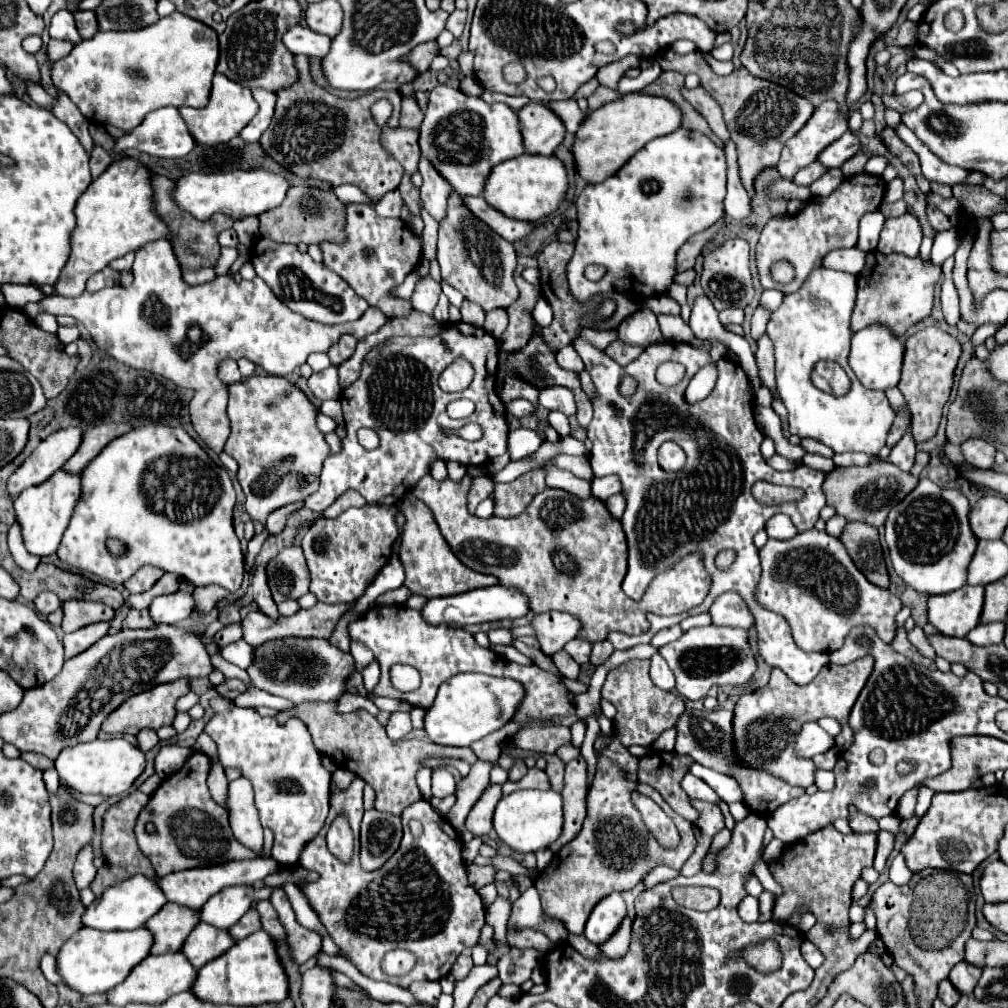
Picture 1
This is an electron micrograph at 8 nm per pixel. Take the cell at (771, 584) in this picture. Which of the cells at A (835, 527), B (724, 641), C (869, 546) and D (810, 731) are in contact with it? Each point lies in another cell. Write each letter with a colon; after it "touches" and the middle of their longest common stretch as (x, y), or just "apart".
A: touches (830, 535)
B: apart
C: touches (857, 567)
D: apart

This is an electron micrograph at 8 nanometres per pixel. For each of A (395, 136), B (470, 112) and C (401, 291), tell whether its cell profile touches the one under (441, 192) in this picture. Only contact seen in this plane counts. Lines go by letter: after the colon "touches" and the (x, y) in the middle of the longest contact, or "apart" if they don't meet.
A: touches (418, 162)
B: touches (437, 172)
C: apart

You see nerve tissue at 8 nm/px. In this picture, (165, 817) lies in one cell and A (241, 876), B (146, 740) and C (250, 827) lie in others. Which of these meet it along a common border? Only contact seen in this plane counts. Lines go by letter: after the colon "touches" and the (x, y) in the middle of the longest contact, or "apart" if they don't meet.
A: touches (207, 866)
B: apart
C: touches (236, 837)

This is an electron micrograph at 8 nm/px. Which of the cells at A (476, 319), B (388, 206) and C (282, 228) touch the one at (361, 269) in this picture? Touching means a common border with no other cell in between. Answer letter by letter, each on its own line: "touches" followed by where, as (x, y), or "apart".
A: apart
B: touches (384, 216)
C: touches (342, 230)

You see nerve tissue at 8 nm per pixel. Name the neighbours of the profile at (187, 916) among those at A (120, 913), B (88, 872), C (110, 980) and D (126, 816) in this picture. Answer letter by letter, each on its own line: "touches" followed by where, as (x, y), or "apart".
A: touches (153, 913)
B: apart
C: touches (152, 938)
D: apart

